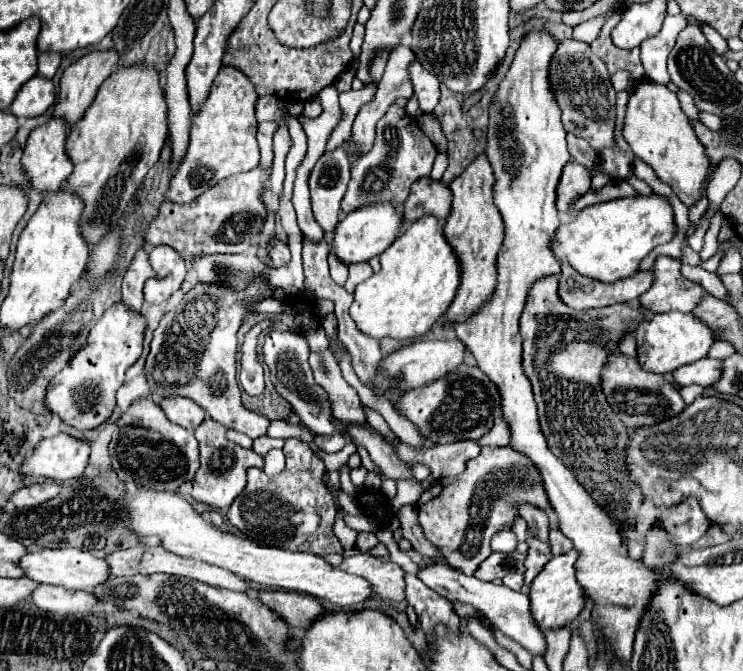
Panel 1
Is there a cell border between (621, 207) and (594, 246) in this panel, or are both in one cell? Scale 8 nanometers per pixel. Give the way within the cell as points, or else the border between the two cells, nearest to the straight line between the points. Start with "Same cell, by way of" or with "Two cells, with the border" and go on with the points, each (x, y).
Same cell, by way of (606, 226)

